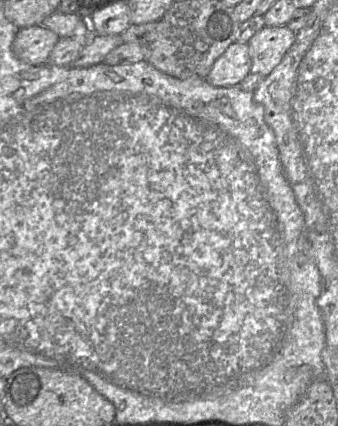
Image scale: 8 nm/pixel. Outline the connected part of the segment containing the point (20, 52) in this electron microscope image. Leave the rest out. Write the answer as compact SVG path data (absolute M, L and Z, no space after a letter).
M43 25L29 26L18 31L12 43L12 51L19 60L27 64L42 65L48 62L59 38Z

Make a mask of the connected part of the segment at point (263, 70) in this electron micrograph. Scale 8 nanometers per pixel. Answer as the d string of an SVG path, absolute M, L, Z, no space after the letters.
M264 26L248 42L251 73L267 77L282 61L295 41L296 33L283 26Z

